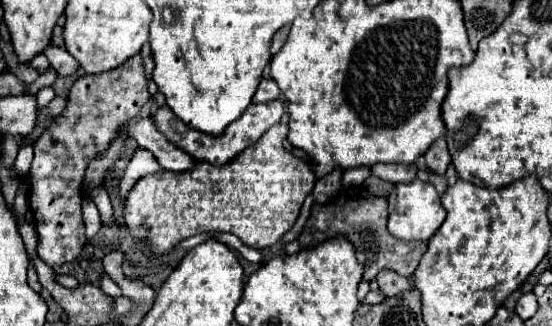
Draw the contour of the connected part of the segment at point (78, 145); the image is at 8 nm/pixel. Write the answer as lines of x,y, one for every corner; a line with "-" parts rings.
135,55
123,63
123,67
117,67
109,73
95,75
85,75
75,81
71,87
69,103
65,111
53,121
49,129
43,131
43,135
35,143
35,157
31,163
31,189
29,189
29,207
35,217
35,231
37,231
37,255
49,265
63,265
81,255
81,249
85,245
85,225
81,217
81,185
83,185
83,175
91,159
97,157
97,153
103,153
109,143
117,137
119,127
135,117
141,109
143,103
149,101
149,91
147,91
147,79
145,79
145,69
141,63
141,57

